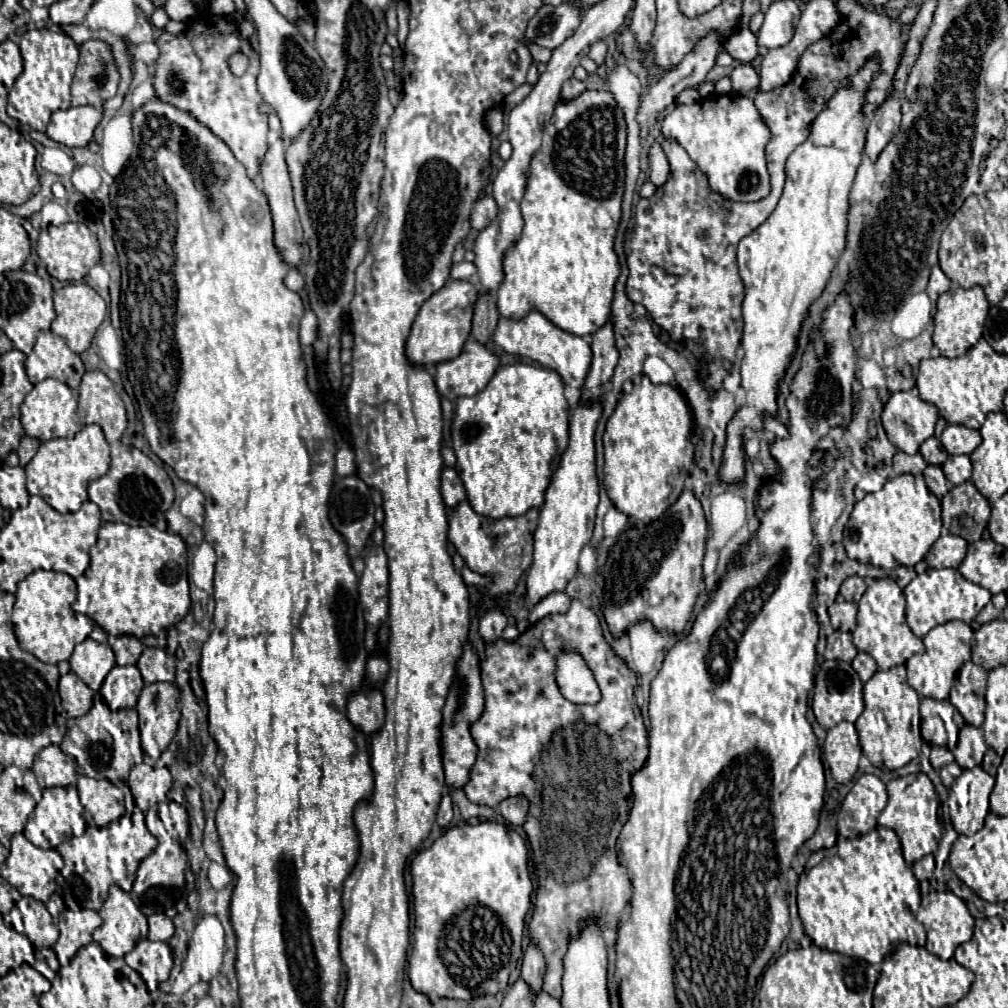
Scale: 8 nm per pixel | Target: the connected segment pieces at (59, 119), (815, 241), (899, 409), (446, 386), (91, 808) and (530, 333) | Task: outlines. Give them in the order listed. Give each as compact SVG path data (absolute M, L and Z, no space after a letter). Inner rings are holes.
M77 106L67 110L57 110L51 114L47 136L69 148L87 146L93 138L93 130L103 118L103 110L93 106Z
M869 60L859 74L851 76L849 86L839 88L835 96L827 102L825 110L815 118L811 126L809 138L799 144L791 156L787 158L787 180L783 188L783 196L771 216L749 236L739 242L737 248L737 262L739 262L739 276L745 284L745 302L743 302L743 362L741 362L741 388L745 390L745 404L737 408L735 416L727 424L727 442L723 448L723 462L719 468L719 478L723 484L741 484L745 480L745 430L763 430L765 418L777 416L777 396L779 384L785 372L791 366L791 360L797 354L799 346L799 332L809 318L811 304L823 294L833 268L837 266L839 254L845 246L845 228L847 228L847 196L853 186L853 178L857 166L863 158L863 144L865 144L865 128L867 120L861 114L863 106L863 92L867 90L867 82L877 74L879 64Z
M915 390L895 392L881 414L889 440L907 454L917 454L919 446L933 436L939 410L923 402Z
M469 338L463 352L435 366L435 386L441 396L455 400L457 396L473 396L493 378L499 366L499 356L487 344Z
M79 776L79 798L84 807L88 827L107 826L126 814L132 814L134 799L126 782L112 783L107 779Z
M537 310L527 312L527 316L521 318L521 320L499 318L491 342L495 346L503 348L509 354L531 358L531 360L539 362L541 366L555 370L563 378L565 384L575 386L575 388L583 386L585 376L589 372L589 366L591 366L591 348L589 348L589 344L581 336L575 336L571 332L565 332L565 330L557 328L551 320L547 320Z

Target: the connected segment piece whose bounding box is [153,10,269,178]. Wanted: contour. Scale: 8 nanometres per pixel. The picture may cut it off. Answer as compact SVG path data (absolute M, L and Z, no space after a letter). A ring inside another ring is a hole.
M209 10L201 12L199 18L189 22L185 34L167 34L159 36L159 58L155 64L155 96L161 102L167 102L183 112L195 116L205 128L219 136L235 154L235 158L247 168L247 174L255 178L263 154L267 150L267 114L259 112L263 98L257 90L255 76L259 72L259 56L247 40L237 32L237 24L227 16L211 14ZM243 50L249 56L247 72L237 78L227 66L227 56L231 52ZM179 76L185 84L183 92L175 92L169 86L169 78Z

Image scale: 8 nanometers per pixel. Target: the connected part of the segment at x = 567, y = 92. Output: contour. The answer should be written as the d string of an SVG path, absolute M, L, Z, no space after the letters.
M567 80L567 82L563 84L561 98L563 98L563 100L575 98L575 96L579 96L583 90L585 90L585 82L583 82L583 80Z

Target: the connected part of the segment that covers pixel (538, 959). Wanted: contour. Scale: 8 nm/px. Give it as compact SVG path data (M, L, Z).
M529 944L529 948L523 954L521 978L529 984L529 988L533 990L533 996L537 996L541 992L543 976L545 976L545 960L543 960L543 954L533 944Z

